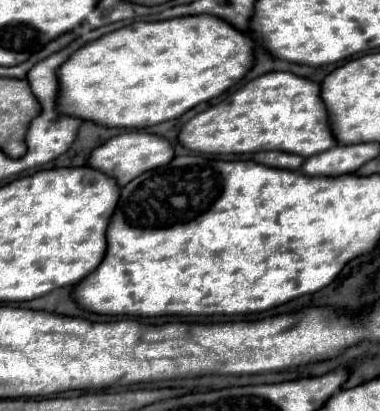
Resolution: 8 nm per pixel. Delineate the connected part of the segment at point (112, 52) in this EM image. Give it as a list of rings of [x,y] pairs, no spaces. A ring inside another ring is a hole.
[[[184,16],[184,18],[174,18],[174,20],[162,20],[162,22],[134,22],[130,26],[124,26],[120,30],[116,30],[116,32],[104,34],[102,38],[84,44],[78,52],[74,52],[58,68],[56,112],[66,114],[66,116],[74,116],[78,120],[96,122],[96,124],[100,124],[104,128],[148,128],[148,126],[156,126],[156,124],[180,118],[184,112],[188,112],[196,104],[208,102],[208,100],[224,94],[228,88],[236,86],[244,78],[244,74],[252,68],[252,64],[254,64],[254,58],[252,58],[252,40],[248,36],[244,36],[242,32],[234,32],[234,28],[230,28],[230,24],[222,24],[222,20],[218,20],[216,16]]]

